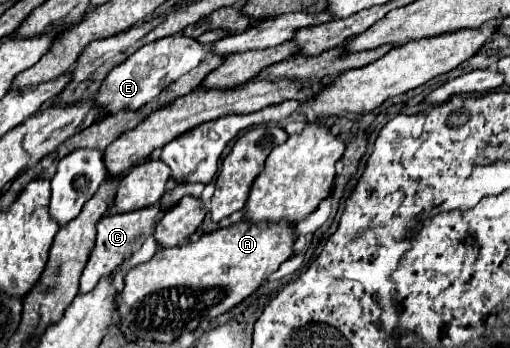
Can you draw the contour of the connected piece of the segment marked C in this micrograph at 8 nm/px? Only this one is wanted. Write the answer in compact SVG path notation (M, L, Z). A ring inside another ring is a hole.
M152 205L152 207L130 211L130 213L106 215L106 217L102 217L98 221L98 225L96 225L96 243L94 243L94 247L90 251L88 263L86 263L86 267L82 271L82 277L80 277L80 293L92 291L102 277L110 275L120 263L124 263L134 251L140 249L144 239L154 233L158 213L160 213L160 207Z

